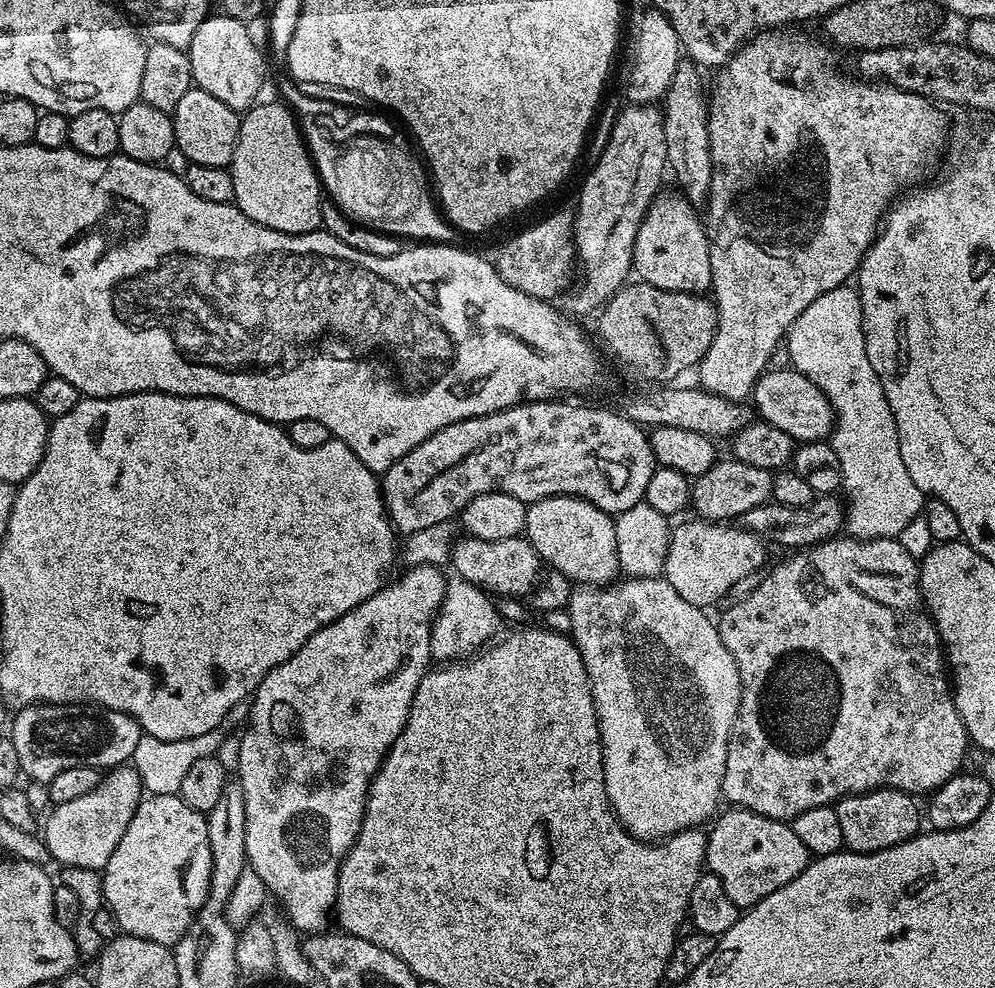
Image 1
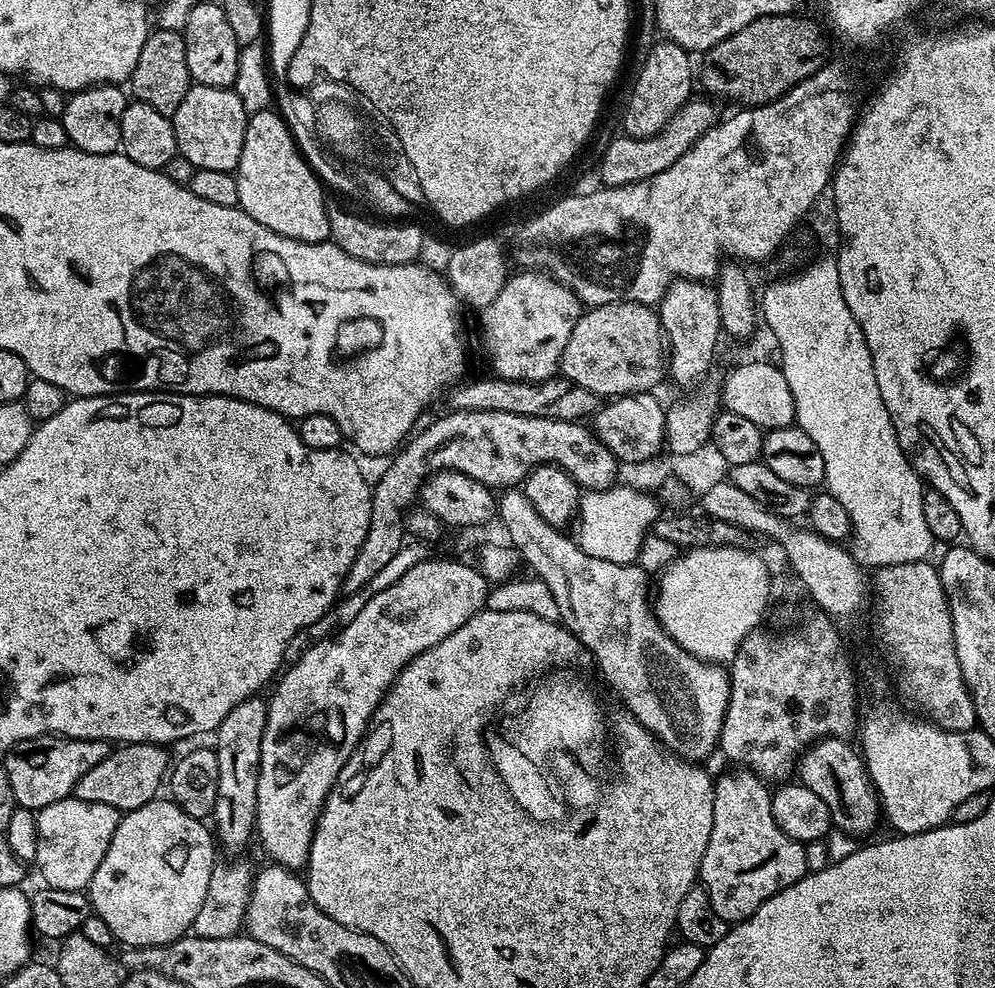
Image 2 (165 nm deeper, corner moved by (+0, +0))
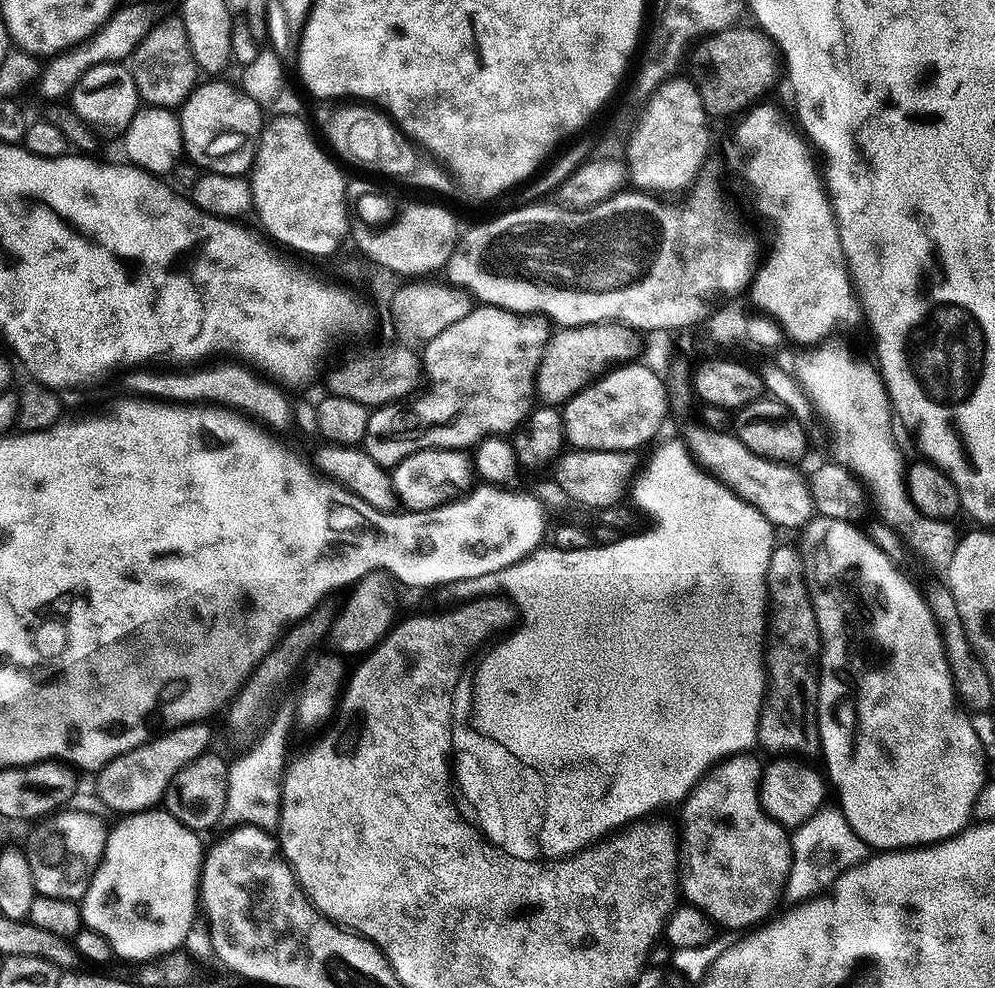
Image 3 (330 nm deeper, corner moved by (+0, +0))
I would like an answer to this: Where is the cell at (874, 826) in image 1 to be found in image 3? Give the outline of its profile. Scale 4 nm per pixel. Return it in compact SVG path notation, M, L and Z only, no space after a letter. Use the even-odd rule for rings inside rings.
M788 544L773 547L770 566L766 570L768 606L770 615L766 629L764 662L768 687L760 711L758 734L759 747L772 754L795 754L808 758L820 747L820 731L816 721L816 699L820 677L820 631L804 579L804 557L799 547Z

